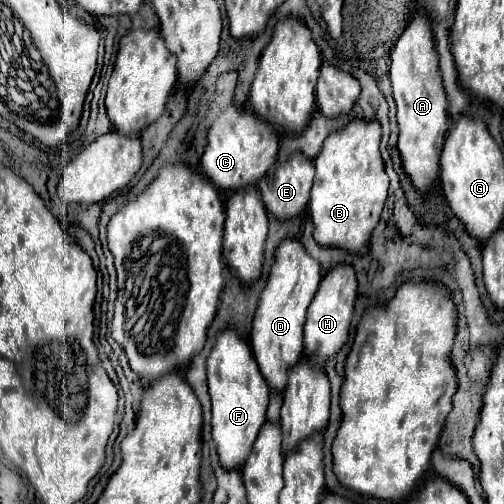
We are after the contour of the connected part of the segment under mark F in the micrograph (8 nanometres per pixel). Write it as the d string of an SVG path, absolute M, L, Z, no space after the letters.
M222 330L208 358L208 386L212 396L212 438L224 468L242 468L252 444L266 422L270 388L260 374L252 348L234 330Z

